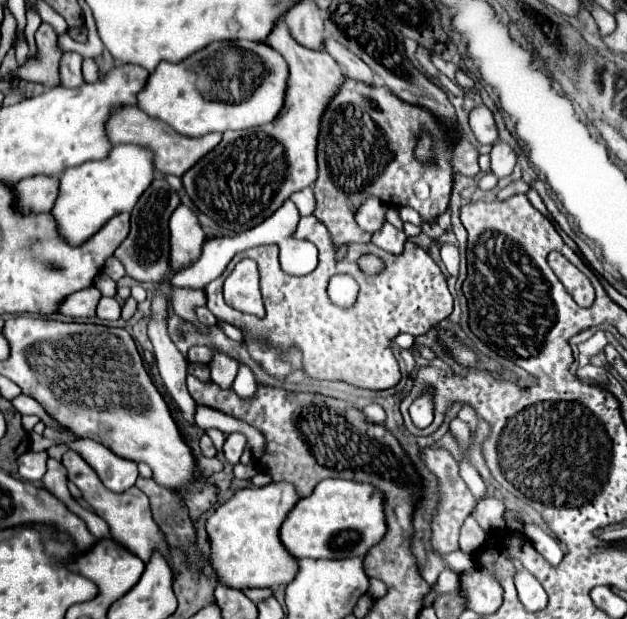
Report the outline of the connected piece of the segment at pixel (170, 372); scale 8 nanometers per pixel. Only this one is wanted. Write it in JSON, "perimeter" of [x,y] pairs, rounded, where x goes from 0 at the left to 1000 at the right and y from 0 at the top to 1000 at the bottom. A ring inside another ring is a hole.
{"perimeter":[[[247,473],[244,477],[244,512],[241,512],[241,522],[238,522],[238,548],[241,548],[244,561],[247,561],[250,593],[254,593],[254,603],[260,609],[260,616],[263,616],[263,625],[266,625],[270,638],[276,641],[282,658],[289,661],[295,680],[305,690],[314,690],[314,683],[311,683],[314,651],[308,648],[308,641],[301,638],[298,622],[295,622],[298,583],[282,567],[276,551],[270,548],[263,502],[266,502],[263,477],[260,473]]]}

